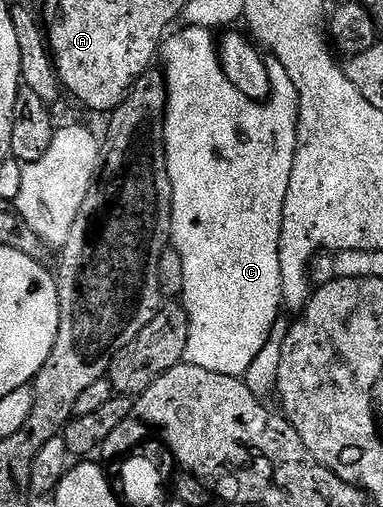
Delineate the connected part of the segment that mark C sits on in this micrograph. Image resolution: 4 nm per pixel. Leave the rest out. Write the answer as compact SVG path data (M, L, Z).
M186 25L179 33L171 32L160 46L160 65L164 70L166 81L166 111L162 122L162 144L166 146L166 170L172 183L172 215L170 216L170 237L172 248L180 255L183 263L184 281L180 296L181 304L186 306L188 315L188 347L184 358L185 364L204 367L204 371L216 371L220 375L245 378L248 367L252 367L252 359L260 355L264 343L268 343L268 335L276 323L283 308L282 276L280 275L280 231L284 219L284 199L288 195L288 183L292 179L292 163L296 155L298 142L298 92L288 79L288 71L284 71L280 59L270 55L265 58L270 80L270 96L265 101L249 101L228 79L222 70L217 48L210 45L211 30Z

